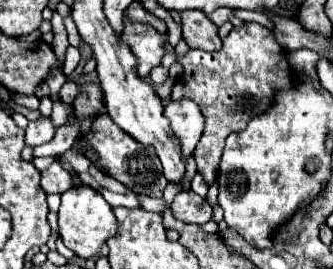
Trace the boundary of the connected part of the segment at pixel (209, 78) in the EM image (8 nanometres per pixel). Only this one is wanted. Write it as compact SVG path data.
M247 22L241 28L233 28L227 38L223 38L223 48L215 54L203 50L189 50L187 54L175 54L175 46L167 40L163 42L165 54L173 54L183 66L181 78L175 82L171 100L189 98L199 104L201 114L205 116L203 136L193 152L197 172L205 178L207 184L213 184L219 172L219 158L223 152L225 138L233 132L239 132L247 126L251 118L267 112L267 106L273 104L275 94L281 88L293 88L295 80L291 78L291 66L287 62L285 50L275 42L269 28Z

